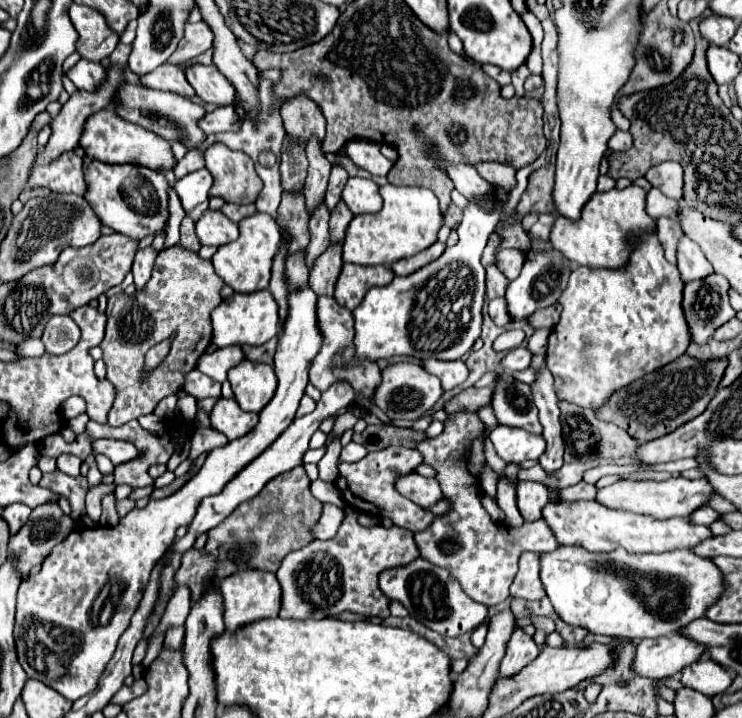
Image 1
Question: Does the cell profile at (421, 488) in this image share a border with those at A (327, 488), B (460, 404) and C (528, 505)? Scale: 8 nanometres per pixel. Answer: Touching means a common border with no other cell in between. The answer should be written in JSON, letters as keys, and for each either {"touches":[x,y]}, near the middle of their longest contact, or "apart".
{"A":"apart","B":"apart","C":"apart"}

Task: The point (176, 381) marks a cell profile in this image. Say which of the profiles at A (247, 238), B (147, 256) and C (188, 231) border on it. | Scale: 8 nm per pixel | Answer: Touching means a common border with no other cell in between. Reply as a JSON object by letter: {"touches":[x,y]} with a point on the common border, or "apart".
{"A":{"touches":[216,272]},"B":{"touches":[150,273]},"C":{"touches":[187,249]}}

